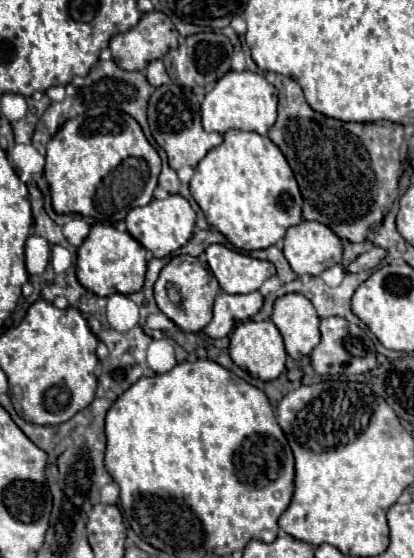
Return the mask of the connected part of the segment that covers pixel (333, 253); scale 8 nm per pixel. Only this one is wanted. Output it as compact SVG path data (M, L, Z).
M302 221L286 231L284 257L296 275L320 275L342 261L342 241L322 223Z

